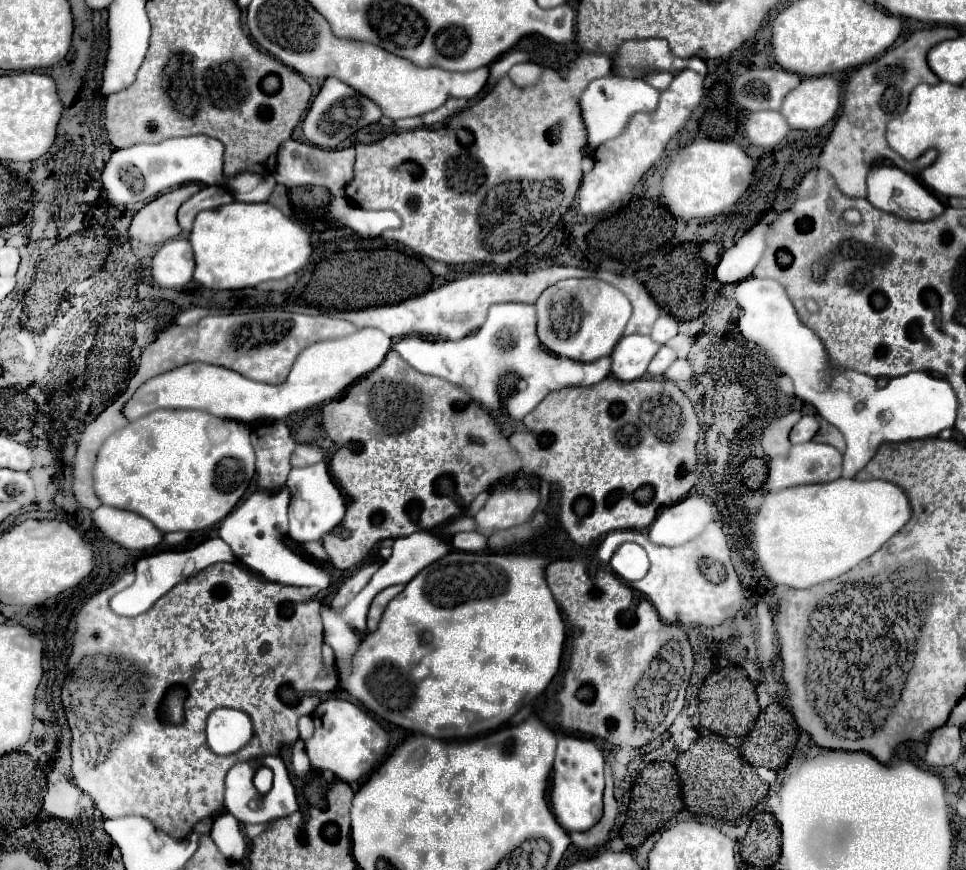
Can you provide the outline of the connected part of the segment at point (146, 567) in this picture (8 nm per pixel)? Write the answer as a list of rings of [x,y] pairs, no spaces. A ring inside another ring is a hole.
[[[220,537],[206,539],[204,543],[200,543],[200,545],[192,547],[192,549],[186,549],[186,551],[160,551],[160,553],[154,553],[150,557],[142,557],[134,565],[134,569],[136,569],[134,585],[130,585],[128,589],[124,589],[116,597],[112,597],[112,601],[110,601],[112,609],[116,613],[120,613],[120,615],[136,617],[136,615],[148,611],[174,585],[178,585],[186,577],[192,577],[198,571],[202,571],[202,569],[206,569],[206,567],[210,567],[210,565],[214,565],[218,561],[234,561],[232,549]]]

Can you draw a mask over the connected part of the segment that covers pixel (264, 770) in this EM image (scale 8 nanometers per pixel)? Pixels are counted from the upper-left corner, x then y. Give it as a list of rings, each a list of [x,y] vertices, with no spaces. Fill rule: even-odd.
[[[260,767],[254,775],[254,785],[258,793],[268,793],[272,787],[272,771],[268,767]]]

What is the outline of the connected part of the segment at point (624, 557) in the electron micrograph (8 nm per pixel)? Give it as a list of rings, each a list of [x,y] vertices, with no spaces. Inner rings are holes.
[[[622,543],[614,551],[614,555],[610,559],[610,567],[622,579],[636,581],[636,579],[642,579],[648,571],[648,555],[636,543]]]

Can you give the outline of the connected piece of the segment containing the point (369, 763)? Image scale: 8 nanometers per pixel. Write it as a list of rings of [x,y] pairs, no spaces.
[[[326,699],[312,711],[314,735],[304,741],[306,755],[314,769],[328,769],[340,781],[354,783],[370,775],[386,757],[390,735],[382,725],[360,705],[344,699]]]

